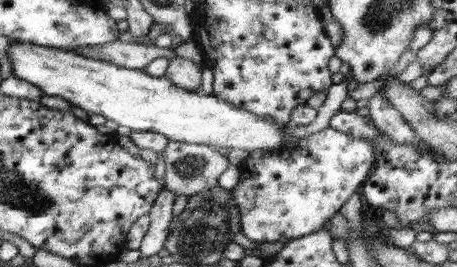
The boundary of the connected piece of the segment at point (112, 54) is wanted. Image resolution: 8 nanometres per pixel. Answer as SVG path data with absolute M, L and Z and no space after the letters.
M120 39L107 45L75 48L73 52L82 57L114 63L116 66L128 67L132 70L144 70L156 58L171 60L177 56L172 49L140 42L126 43L121 42Z

